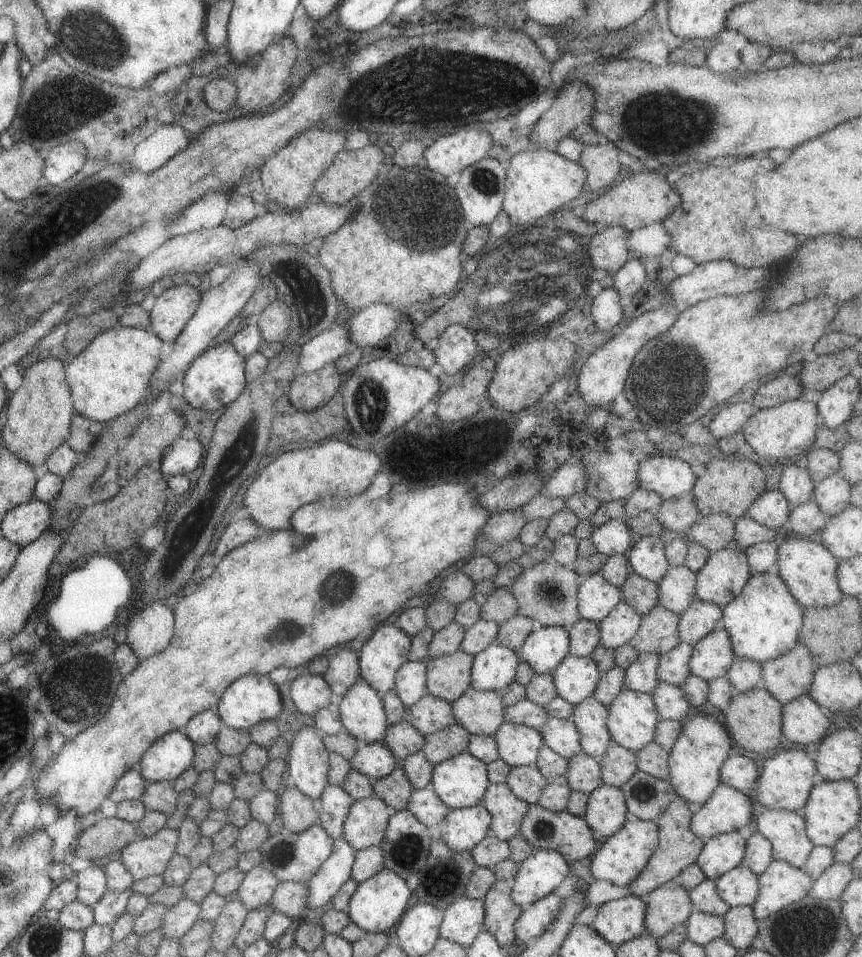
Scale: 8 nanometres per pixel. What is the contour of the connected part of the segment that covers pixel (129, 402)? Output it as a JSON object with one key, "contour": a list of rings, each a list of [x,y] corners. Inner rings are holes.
{"contour":[[[117,323],[113,328],[95,336],[79,354],[73,357],[71,362],[64,366],[65,382],[70,390],[74,412],[89,420],[106,425],[116,416],[131,410],[144,396],[150,376],[159,361],[162,360],[159,354],[161,343],[160,338],[148,330],[137,327],[122,327]]]}

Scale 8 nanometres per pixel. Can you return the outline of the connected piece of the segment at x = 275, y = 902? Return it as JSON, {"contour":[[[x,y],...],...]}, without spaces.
{"contour":[[[278,882],[266,907],[270,912],[281,912],[296,921],[307,902],[307,884],[303,882]]]}

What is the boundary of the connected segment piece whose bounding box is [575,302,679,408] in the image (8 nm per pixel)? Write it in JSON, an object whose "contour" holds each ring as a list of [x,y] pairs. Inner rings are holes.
{"contour":[[[669,302],[660,304],[659,308],[644,312],[635,320],[631,320],[619,334],[612,336],[599,348],[596,348],[585,362],[577,365],[578,375],[575,392],[582,398],[582,401],[591,408],[606,408],[622,392],[635,353],[645,342],[667,330],[678,314]]]}

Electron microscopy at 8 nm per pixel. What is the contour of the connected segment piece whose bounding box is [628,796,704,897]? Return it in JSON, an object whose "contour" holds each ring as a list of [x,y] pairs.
{"contour":[[[676,796],[654,820],[658,830],[658,843],[639,876],[628,884],[629,895],[639,897],[641,894],[647,894],[660,884],[677,876],[687,865],[695,863],[704,841],[693,834],[693,831],[689,828],[692,813],[687,807],[687,803],[685,799]]]}

